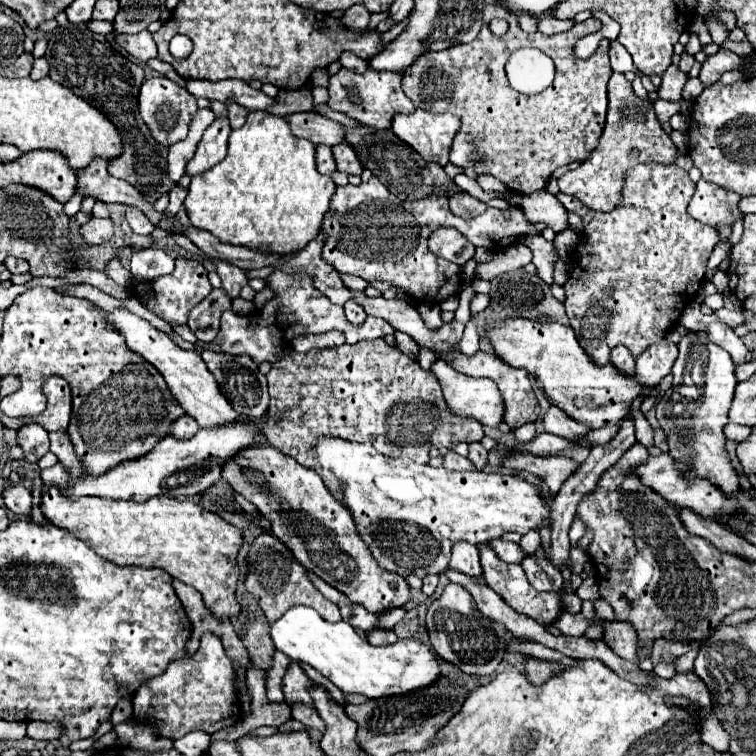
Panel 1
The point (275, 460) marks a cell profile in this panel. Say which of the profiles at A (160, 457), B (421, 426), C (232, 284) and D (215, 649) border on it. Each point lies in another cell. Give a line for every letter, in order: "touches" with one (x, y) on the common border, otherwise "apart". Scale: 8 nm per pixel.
A: touches (236, 453)
B: touches (309, 468)
C: apart
D: apart

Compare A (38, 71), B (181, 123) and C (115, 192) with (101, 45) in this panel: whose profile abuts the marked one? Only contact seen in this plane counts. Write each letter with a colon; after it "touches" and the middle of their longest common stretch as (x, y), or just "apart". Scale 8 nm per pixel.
A: touches (48, 64)
B: touches (143, 119)
C: touches (124, 179)

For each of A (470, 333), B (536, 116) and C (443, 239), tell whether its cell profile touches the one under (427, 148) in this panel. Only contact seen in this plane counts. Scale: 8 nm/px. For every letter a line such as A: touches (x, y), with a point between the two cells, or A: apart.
A: apart
B: touches (443, 113)
C: apart

